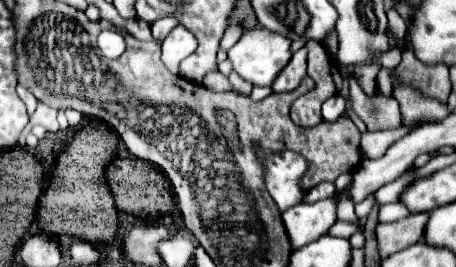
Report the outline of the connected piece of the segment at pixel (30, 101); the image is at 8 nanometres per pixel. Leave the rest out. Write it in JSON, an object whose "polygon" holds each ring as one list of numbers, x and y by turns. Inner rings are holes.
{"polygon":[[21,84,17,86,17,94,19,94,19,96,21,96,21,100,25,102,27,112,29,112,29,114,33,114,33,110,35,110,35,106,37,106,37,98,35,98,29,90,25,90]]}

